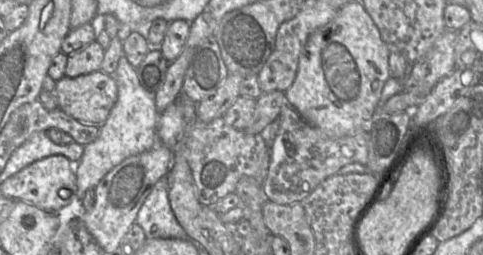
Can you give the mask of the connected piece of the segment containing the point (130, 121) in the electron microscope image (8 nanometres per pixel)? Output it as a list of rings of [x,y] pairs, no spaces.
[[[123,54],[113,78],[117,84],[118,97],[107,120],[100,125],[96,140],[84,146],[83,156],[77,164],[77,195],[83,199],[87,190],[96,188],[101,179],[125,159],[152,149],[157,140],[158,116],[155,94],[146,91],[139,83],[137,68],[134,68]]]

